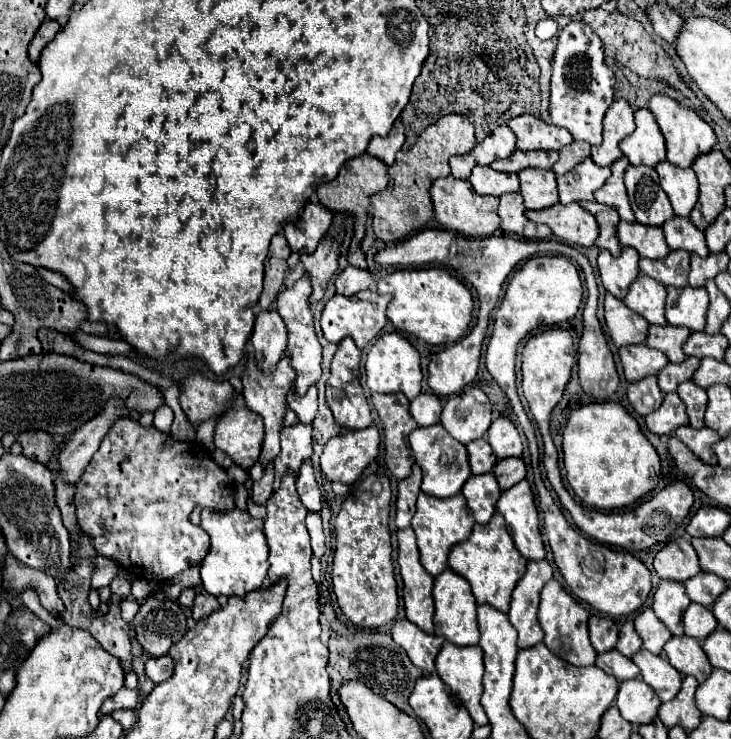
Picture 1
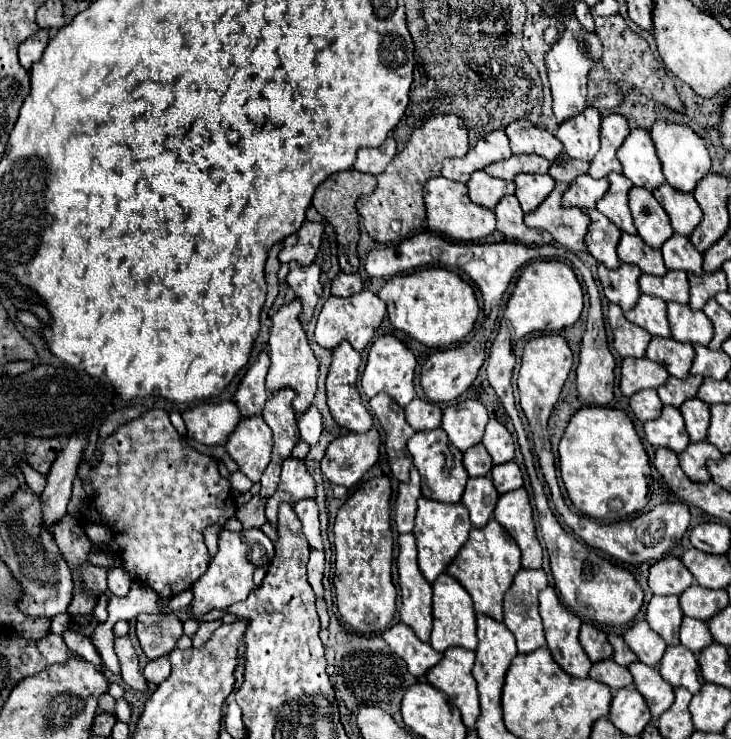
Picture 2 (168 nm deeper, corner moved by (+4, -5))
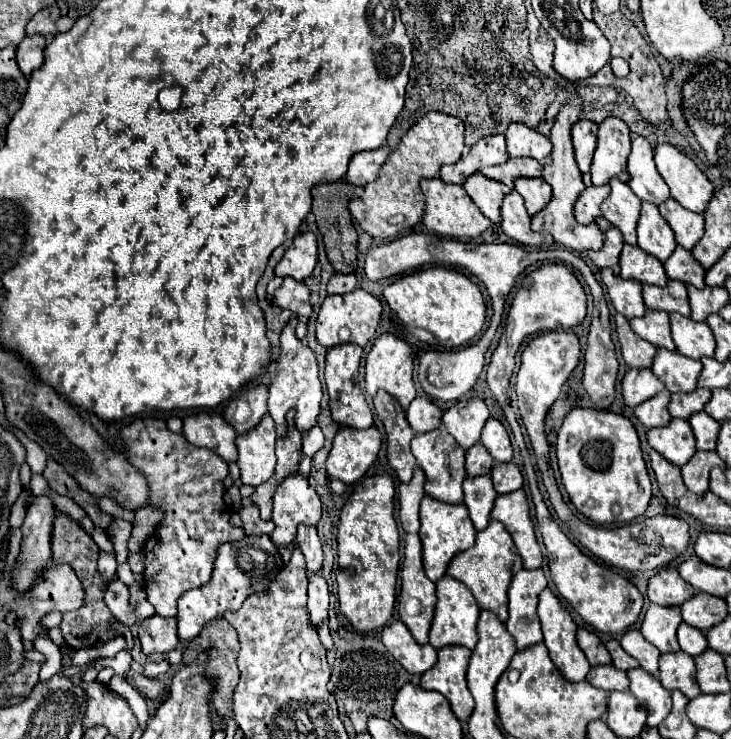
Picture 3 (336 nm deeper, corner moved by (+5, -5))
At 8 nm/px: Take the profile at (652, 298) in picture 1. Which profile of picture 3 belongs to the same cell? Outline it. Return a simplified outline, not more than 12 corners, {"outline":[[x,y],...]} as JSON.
{"outline":[[647,311],[631,319],[631,329],[653,343],[675,351],[669,315]]}

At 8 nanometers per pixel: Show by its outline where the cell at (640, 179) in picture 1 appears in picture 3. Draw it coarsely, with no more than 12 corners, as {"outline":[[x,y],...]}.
{"outline":[[651,203],[637,223],[639,249],[667,261],[677,247]]}

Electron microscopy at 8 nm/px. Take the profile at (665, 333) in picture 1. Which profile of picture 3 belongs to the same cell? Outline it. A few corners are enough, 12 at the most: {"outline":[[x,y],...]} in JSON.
{"outline":[[657,349],[651,371],[671,393],[697,389],[701,361]]}

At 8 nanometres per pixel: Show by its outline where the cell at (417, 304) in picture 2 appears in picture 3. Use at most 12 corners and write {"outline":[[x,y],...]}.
{"outline":[[429,267],[383,291],[435,349],[481,333],[485,299],[455,269]]}

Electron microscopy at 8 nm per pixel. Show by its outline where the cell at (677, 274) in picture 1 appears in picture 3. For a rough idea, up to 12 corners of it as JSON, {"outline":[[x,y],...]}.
{"outline":[[685,283],[643,285],[653,311],[691,313]]}

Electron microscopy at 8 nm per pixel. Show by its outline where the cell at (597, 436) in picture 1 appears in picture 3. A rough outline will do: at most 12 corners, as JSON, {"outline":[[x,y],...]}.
{"outline":[[575,407],[558,431],[571,503],[597,525],[645,513],[627,417]]}

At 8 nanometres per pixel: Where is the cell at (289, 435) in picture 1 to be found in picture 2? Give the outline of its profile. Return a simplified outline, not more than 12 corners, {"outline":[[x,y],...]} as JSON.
{"outline":[[290,455],[282,463],[278,489],[266,503],[276,527],[278,503],[316,495],[304,461]]}

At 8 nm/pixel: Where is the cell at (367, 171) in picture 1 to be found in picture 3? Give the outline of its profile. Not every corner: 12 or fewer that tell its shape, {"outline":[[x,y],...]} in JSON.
{"outline":[[317,185],[313,215],[337,273],[357,269],[357,233],[347,209],[355,187]]}

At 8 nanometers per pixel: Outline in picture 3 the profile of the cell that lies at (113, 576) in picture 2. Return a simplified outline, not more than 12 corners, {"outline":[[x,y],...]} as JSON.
{"outline":[[99,551],[99,571],[111,581],[117,563],[115,555]]}

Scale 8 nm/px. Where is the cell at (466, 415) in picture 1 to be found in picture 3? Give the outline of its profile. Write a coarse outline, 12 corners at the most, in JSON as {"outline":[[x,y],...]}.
{"outline":[[473,397],[443,415],[463,449],[479,441],[487,405]]}

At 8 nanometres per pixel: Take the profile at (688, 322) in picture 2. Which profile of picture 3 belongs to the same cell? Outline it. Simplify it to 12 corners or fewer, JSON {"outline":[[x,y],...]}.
{"outline":[[671,315],[677,351],[691,359],[713,357],[707,323]]}

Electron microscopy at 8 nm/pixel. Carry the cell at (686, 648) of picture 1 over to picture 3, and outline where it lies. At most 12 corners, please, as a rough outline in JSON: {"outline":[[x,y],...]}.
{"outline":[[683,651],[659,657],[659,681],[687,699],[699,695],[695,661]]}

